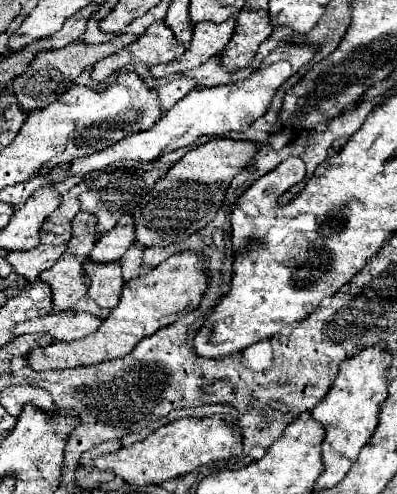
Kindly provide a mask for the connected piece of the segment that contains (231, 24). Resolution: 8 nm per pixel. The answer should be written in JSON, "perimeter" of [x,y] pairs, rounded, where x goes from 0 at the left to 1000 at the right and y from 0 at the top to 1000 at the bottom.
{"perimeter":[[[592,36],[567,40],[562,49],[496,49],[486,61],[481,93],[466,109],[426,130],[401,130],[380,136],[388,158],[413,156],[436,148],[461,148],[506,134],[526,117],[562,105],[572,85],[582,81],[592,61]]]}

